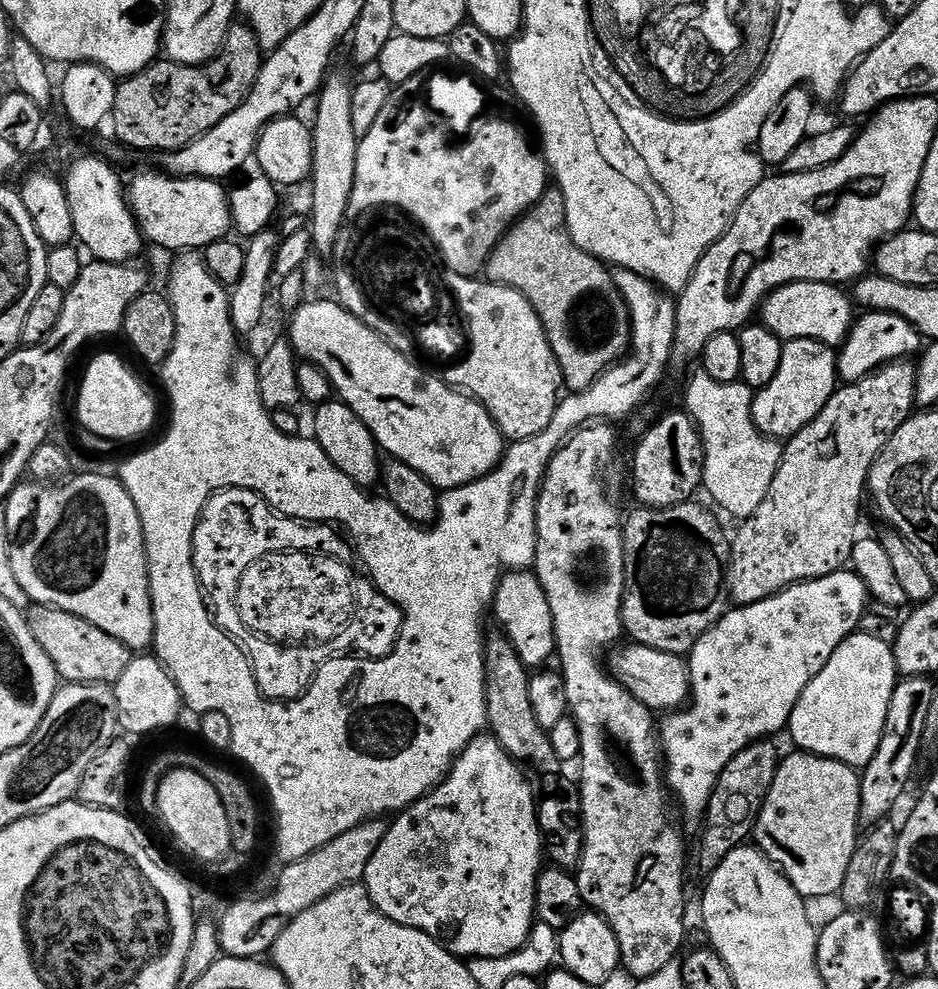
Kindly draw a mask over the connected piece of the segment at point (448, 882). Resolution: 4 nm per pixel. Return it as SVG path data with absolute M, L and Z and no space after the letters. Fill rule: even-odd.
M481 734L472 739L455 760L443 780L426 793L420 796L407 808L401 808L391 817L386 834L382 842L378 842L378 850L370 854L370 862L366 862L366 870L362 877L362 883L372 899L372 904L386 918L390 918L396 924L410 926L414 930L422 930L430 934L448 952L461 958L502 956L519 950L528 940L534 917L536 914L536 876L542 867L542 841L540 839L540 827L536 821L537 797L532 796L532 788L524 777L525 769L517 761L508 755L496 737L491 734Z

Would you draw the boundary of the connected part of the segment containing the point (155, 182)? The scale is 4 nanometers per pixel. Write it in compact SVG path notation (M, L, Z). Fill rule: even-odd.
M155 171L140 172L126 184L126 199L147 243L149 240L160 248L175 250L202 250L210 242L229 235L232 214L228 211L228 192L220 180Z

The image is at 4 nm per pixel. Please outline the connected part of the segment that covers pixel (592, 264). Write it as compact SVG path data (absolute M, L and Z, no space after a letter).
M545 187L539 200L501 236L487 258L486 276L495 283L508 284L518 290L528 299L530 306L534 306L534 314L538 314L542 322L546 342L550 342L550 350L554 350L554 358L560 367L560 378L568 392L577 392L590 386L598 374L605 372L627 353L630 343L628 307L624 305L624 299L620 297L612 281L612 273L604 261L572 242L568 223L564 220L564 199L559 188Z

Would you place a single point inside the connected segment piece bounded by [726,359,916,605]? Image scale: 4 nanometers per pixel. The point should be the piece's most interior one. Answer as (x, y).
(806, 526)

